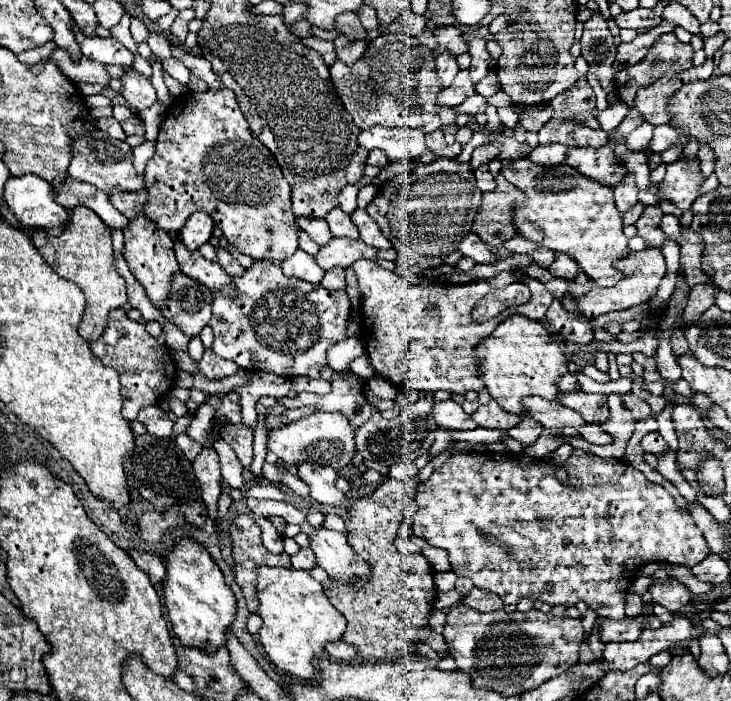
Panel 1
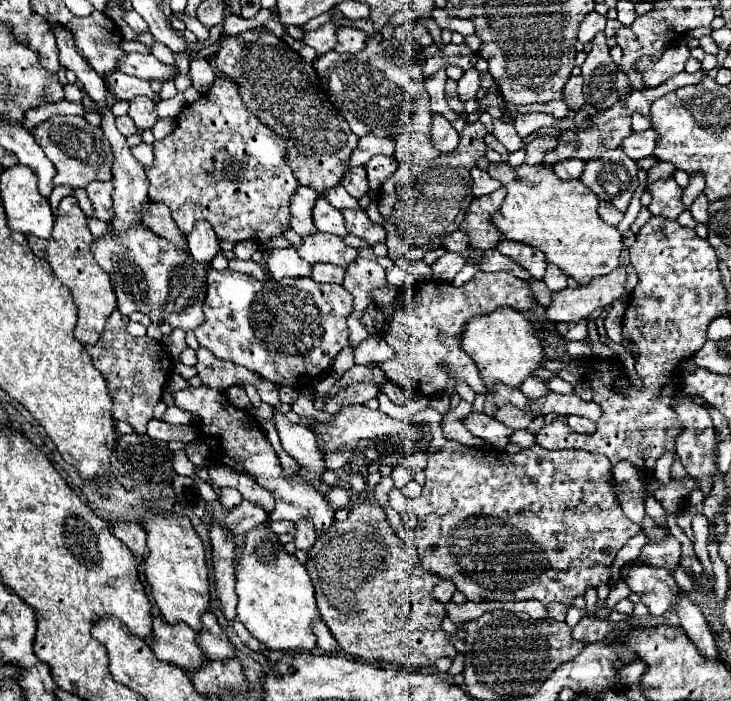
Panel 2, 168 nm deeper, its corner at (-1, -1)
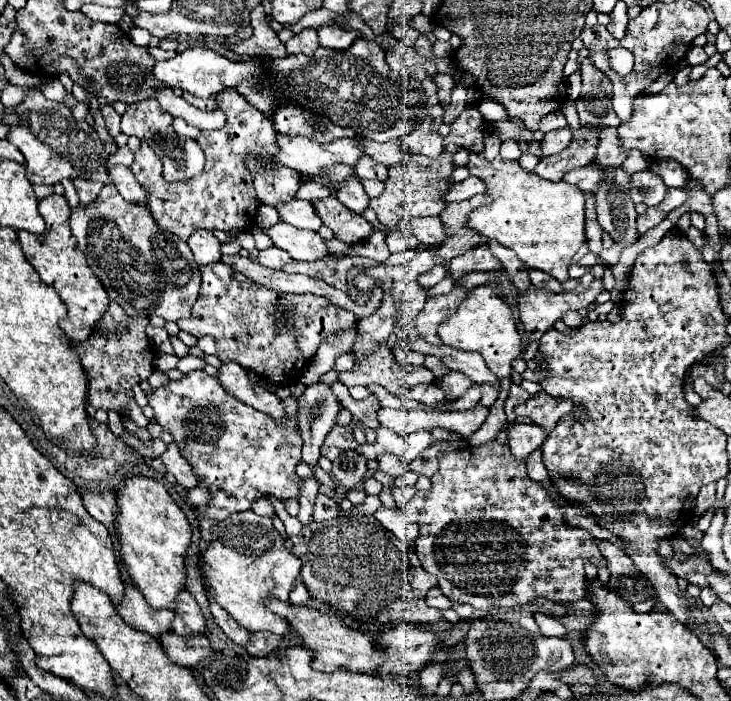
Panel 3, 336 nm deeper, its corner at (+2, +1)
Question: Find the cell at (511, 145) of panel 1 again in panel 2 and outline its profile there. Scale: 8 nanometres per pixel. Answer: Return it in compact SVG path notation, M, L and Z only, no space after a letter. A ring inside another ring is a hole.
M551 136L535 138L533 142L529 142L529 144L525 146L527 162L529 162L529 164L541 164L541 162L543 162L545 152L547 152L547 150L551 150L551 146L555 146L555 138L551 138Z

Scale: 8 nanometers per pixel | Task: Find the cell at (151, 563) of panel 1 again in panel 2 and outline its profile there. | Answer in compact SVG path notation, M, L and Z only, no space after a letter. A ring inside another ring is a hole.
M123 524L123 526L113 526L113 534L139 558L145 560L149 554L147 548L147 536L139 524Z

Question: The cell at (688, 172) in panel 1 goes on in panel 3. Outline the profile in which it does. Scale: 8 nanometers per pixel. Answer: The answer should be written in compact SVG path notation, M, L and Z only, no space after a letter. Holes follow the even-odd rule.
M642 170L632 174L630 178L630 196L632 202L644 202L646 206L656 206L658 202L662 202L662 198L666 196L666 184L662 182L662 178L658 174L654 174L652 170Z

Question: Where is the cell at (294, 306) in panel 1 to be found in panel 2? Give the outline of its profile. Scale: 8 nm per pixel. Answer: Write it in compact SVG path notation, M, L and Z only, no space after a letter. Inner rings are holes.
M215 270L207 272L207 298L203 304L205 322L195 330L201 346L209 348L223 360L231 360L247 370L259 374L261 378L275 382L279 386L307 388L319 376L329 372L335 356L349 344L347 316L353 310L353 296L339 284L319 284L311 278L287 278L287 280L257 280L253 276Z

